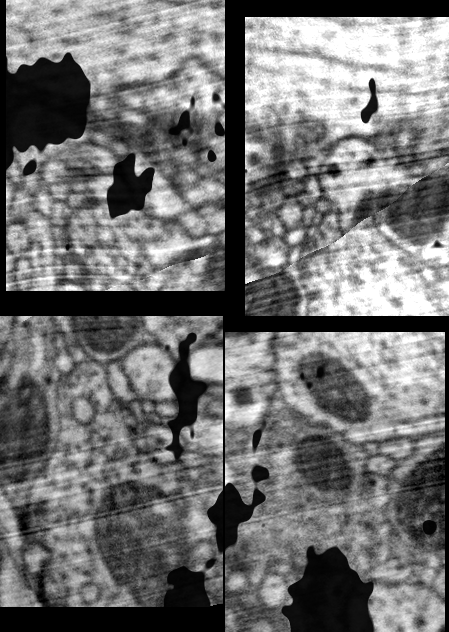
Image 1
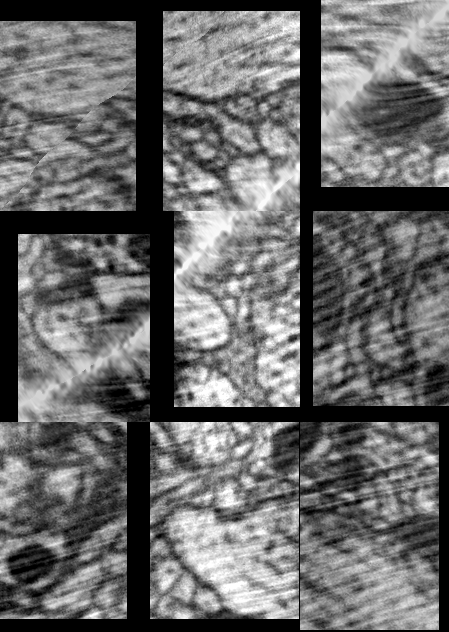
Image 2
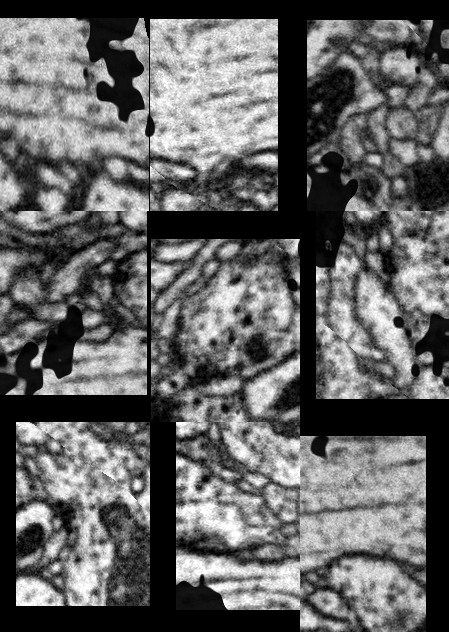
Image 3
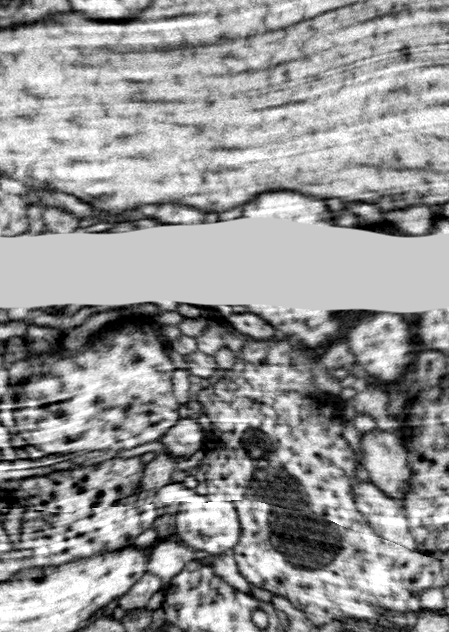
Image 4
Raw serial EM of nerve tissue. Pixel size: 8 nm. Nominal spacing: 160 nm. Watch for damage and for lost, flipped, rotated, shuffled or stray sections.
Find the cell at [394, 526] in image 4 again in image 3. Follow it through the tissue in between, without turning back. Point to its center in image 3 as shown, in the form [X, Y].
[344, 263]

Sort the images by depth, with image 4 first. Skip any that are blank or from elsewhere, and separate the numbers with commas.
4, 3, 2, 1

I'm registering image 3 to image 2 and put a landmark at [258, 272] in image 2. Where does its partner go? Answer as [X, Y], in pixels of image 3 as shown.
[75, 556]

